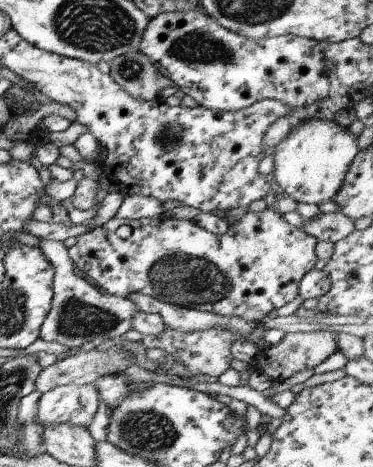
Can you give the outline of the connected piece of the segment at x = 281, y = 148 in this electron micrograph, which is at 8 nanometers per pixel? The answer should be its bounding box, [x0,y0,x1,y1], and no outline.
[273,120,357,206]

